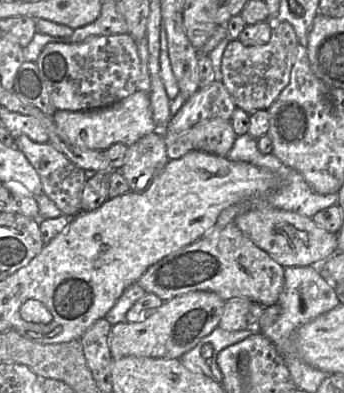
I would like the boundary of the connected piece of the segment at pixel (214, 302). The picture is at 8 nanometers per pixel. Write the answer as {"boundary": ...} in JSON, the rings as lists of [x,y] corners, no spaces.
{"boundary":[[[193,291],[177,296],[137,322],[120,322],[111,326],[108,344],[113,359],[126,356],[180,359],[219,324],[225,301],[216,293]]]}

